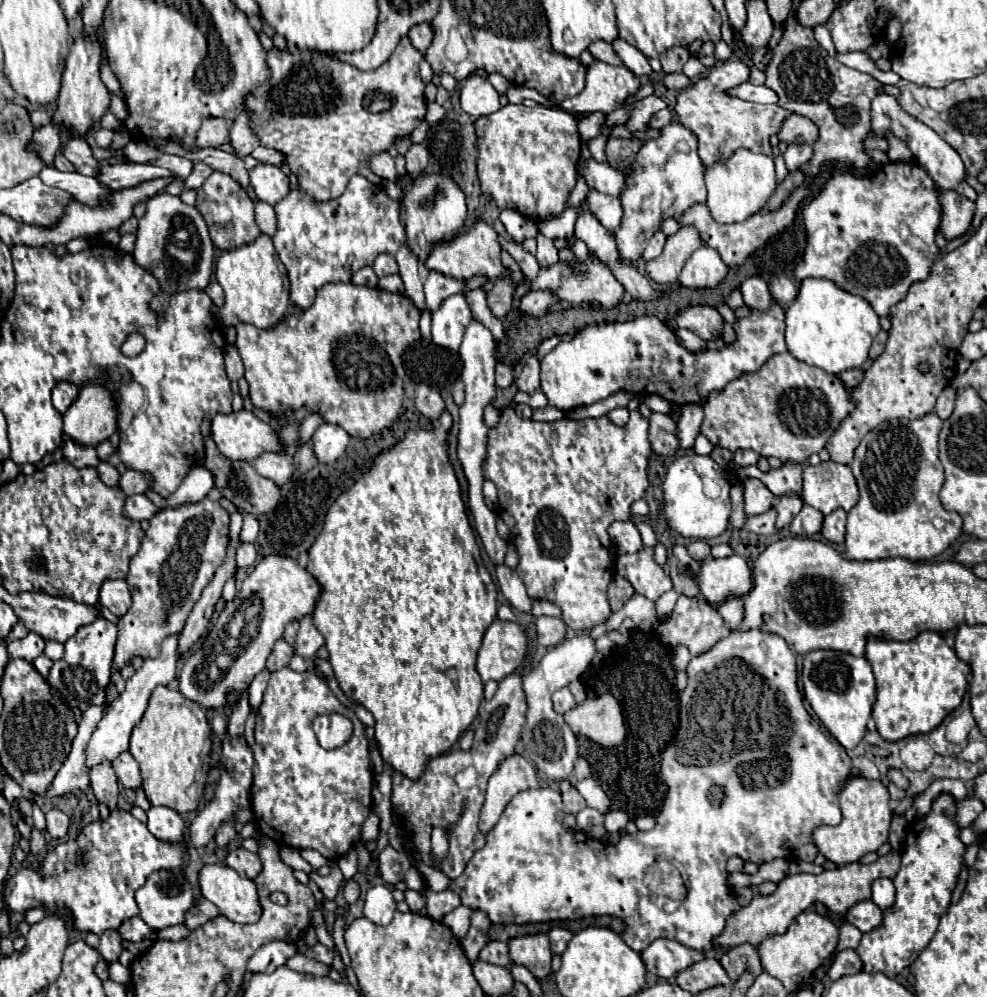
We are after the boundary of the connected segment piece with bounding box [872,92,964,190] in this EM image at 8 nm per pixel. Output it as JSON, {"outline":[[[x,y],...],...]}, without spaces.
{"outline":[[[880,92],[872,100],[872,132],[876,136],[884,136],[888,130],[906,142],[908,148],[912,150],[916,162],[930,174],[930,178],[936,182],[936,186],[940,190],[954,190],[964,180],[964,164],[962,164],[962,158],[958,156],[958,152],[952,146],[948,146],[932,128],[914,120],[912,116],[908,116],[900,108],[900,104],[894,96]]]}

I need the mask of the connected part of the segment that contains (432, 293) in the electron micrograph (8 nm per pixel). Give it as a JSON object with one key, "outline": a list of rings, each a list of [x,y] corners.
{"outline":[[[430,272],[426,282],[424,282],[424,294],[426,294],[426,310],[428,312],[436,312],[440,308],[440,304],[452,296],[452,294],[458,294],[462,292],[464,288],[464,282],[456,280],[456,278],[448,278],[440,272]]]}

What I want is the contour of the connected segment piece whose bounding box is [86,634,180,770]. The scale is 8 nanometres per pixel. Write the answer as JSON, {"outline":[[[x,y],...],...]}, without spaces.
{"outline":[[[172,634],[168,636],[162,644],[160,644],[160,654],[156,658],[144,658],[144,664],[140,670],[136,670],[136,674],[126,682],[124,692],[120,694],[120,698],[108,708],[108,712],[102,716],[102,720],[98,722],[88,746],[86,746],[86,768],[92,770],[98,764],[104,762],[114,762],[114,758],[120,752],[128,750],[128,740],[130,740],[130,732],[132,728],[140,722],[146,706],[148,706],[148,698],[152,694],[152,690],[158,684],[168,684],[170,680],[174,680],[176,676],[176,662],[178,662],[178,638],[180,634]]]}

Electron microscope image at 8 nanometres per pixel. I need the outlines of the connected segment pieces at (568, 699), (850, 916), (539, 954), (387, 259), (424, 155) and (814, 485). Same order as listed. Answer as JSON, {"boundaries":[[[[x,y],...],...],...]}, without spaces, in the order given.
{"boundaries":[[[[560,688],[558,692],[554,692],[552,702],[554,702],[554,710],[556,710],[556,712],[560,712],[560,714],[564,714],[564,712],[568,712],[572,706],[576,706],[574,696],[570,694],[570,690],[568,690],[568,688]]],[[[862,900],[846,910],[844,920],[854,924],[860,932],[870,932],[872,928],[880,926],[882,922],[882,910],[872,900]]],[[[534,934],[534,936],[518,936],[508,942],[510,946],[510,958],[514,964],[526,966],[538,980],[544,980],[552,968],[552,952],[550,942],[546,934]]],[[[378,254],[372,268],[378,274],[378,278],[382,278],[386,274],[396,274],[398,272],[398,266],[396,266],[396,260],[394,260],[392,254]]],[[[412,144],[406,152],[406,170],[408,174],[422,174],[428,164],[428,150],[422,144]]],[[[832,460],[818,466],[804,468],[802,498],[808,506],[814,506],[822,514],[830,514],[836,508],[850,512],[858,502],[858,488],[852,470]]]]}

